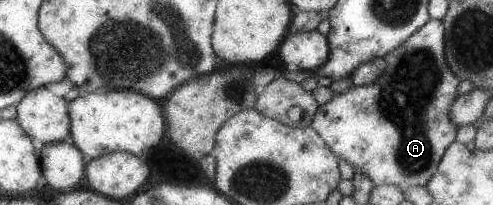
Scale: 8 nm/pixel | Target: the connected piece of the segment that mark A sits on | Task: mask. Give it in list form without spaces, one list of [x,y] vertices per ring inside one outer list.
[[[442,19],[430,20],[384,58],[387,61],[386,71],[377,81],[370,85],[354,85],[342,94],[335,92],[327,104],[319,106],[311,128],[322,136],[338,159],[367,175],[375,187],[424,187],[435,176],[446,150],[457,142],[459,132],[451,111],[457,102],[458,86],[462,80],[455,74],[447,59],[445,23]]]

